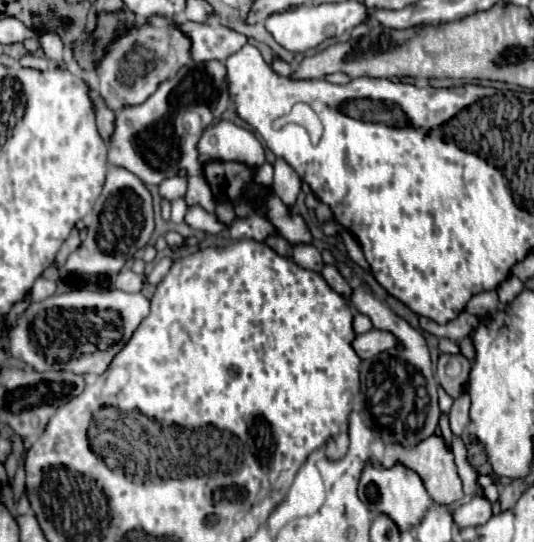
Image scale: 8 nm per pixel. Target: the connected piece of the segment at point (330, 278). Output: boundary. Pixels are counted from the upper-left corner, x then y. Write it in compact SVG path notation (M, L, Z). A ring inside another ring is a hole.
M326 265L321 271L321 274L334 291L340 293L340 295L344 297L350 297L352 288L349 284L346 284L344 277L338 276L338 269L334 265Z

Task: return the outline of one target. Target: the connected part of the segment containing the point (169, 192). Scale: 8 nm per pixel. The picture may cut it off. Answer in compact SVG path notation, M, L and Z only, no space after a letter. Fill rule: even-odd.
M176 175L176 177L170 177L170 179L162 181L158 185L158 193L164 199L168 199L168 201L174 201L178 197L184 197L184 193L186 193L186 177L178 177Z

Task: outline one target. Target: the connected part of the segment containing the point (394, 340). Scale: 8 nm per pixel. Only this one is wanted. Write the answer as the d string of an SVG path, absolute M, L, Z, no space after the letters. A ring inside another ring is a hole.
M376 327L370 329L368 333L356 335L356 341L354 341L354 349L360 355L360 359L372 359L374 355L380 355L382 351L398 349L398 347L402 345L398 343L398 337L394 333L378 331Z

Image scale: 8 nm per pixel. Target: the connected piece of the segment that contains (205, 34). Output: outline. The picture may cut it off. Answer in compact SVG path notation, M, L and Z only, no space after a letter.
M180 23L180 29L192 39L194 61L224 61L228 55L238 51L248 39L220 23Z

